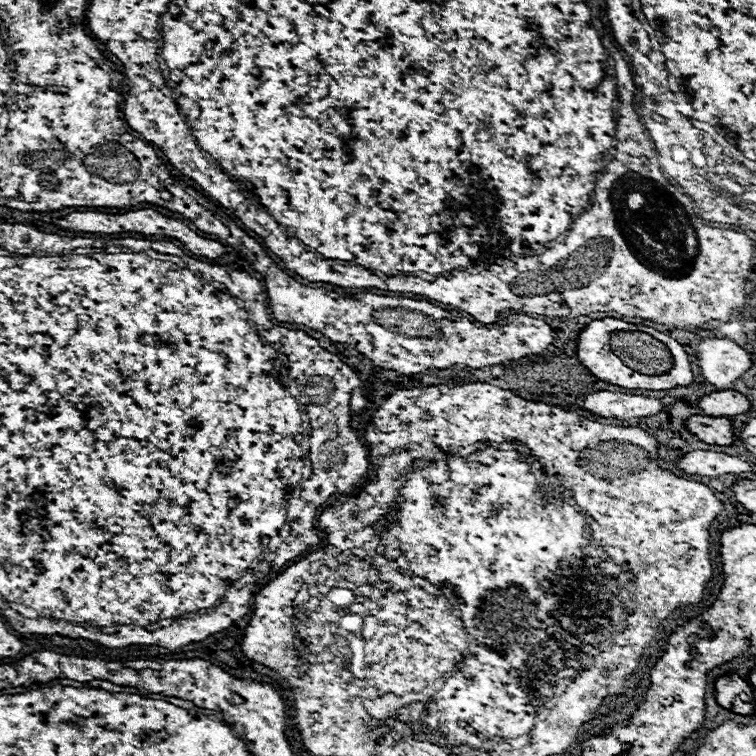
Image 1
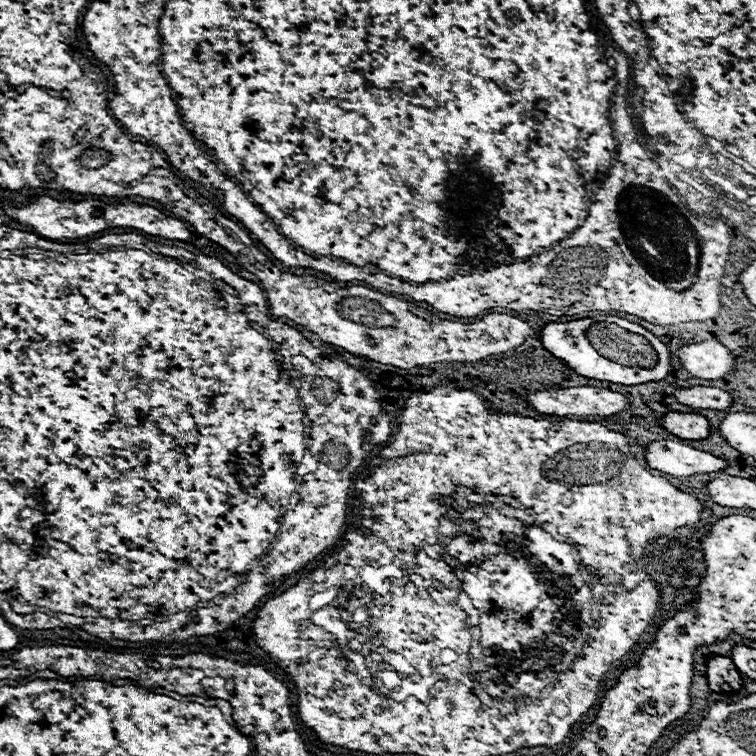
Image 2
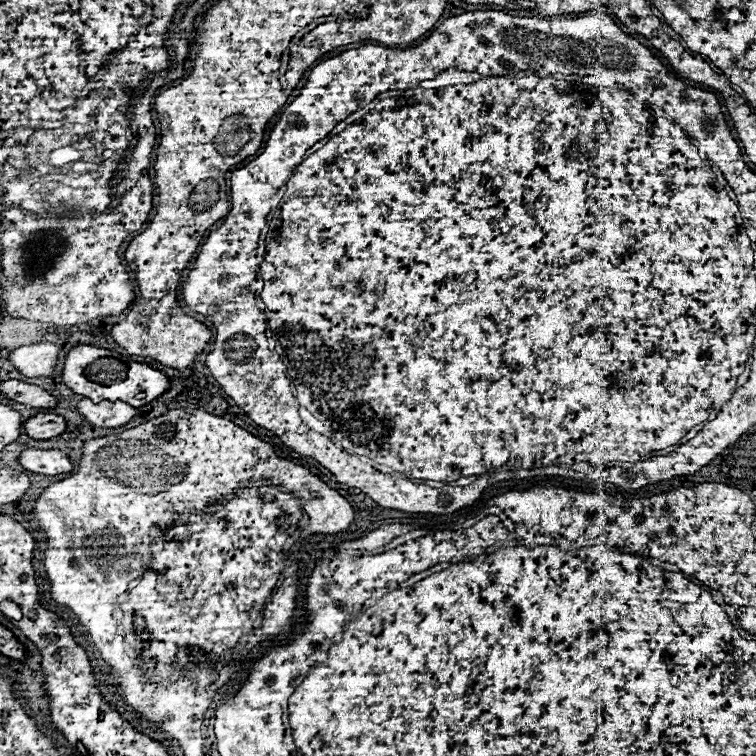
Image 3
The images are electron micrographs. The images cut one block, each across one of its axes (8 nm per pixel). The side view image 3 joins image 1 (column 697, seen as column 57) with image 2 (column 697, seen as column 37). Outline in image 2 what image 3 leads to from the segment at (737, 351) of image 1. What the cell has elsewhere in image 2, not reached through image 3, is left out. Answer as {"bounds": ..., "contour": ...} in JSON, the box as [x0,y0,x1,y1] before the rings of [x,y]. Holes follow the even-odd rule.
{"bounds":[678,340,732,380],"contour":[[[706,340],[700,344],[682,344],[678,350],[680,366],[704,380],[718,380],[732,368],[730,352],[716,340]]]}

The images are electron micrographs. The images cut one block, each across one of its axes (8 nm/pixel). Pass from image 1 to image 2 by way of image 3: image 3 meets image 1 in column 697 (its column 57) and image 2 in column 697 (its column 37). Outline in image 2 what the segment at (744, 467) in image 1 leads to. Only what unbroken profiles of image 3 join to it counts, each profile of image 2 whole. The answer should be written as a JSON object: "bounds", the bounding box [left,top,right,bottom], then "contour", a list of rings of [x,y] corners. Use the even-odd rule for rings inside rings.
{"bounds":[644,440,726,478],"contour":[[[654,440],[646,444],[644,458],[652,470],[660,470],[676,478],[692,474],[710,474],[726,468],[726,462],[722,458],[716,458],[708,452],[696,450],[688,444],[674,440]]]}

